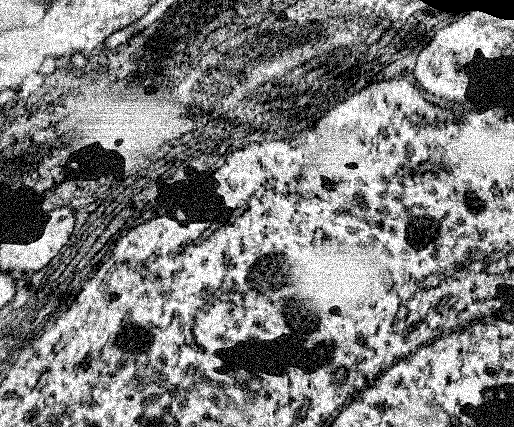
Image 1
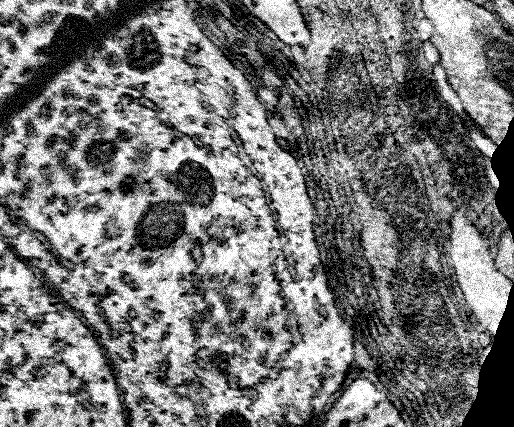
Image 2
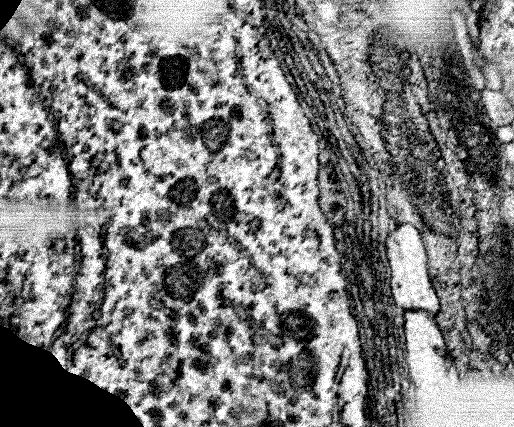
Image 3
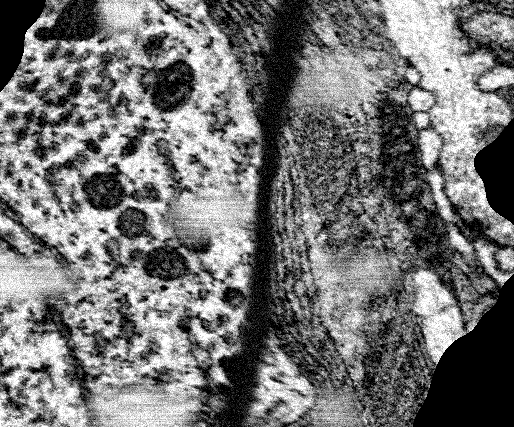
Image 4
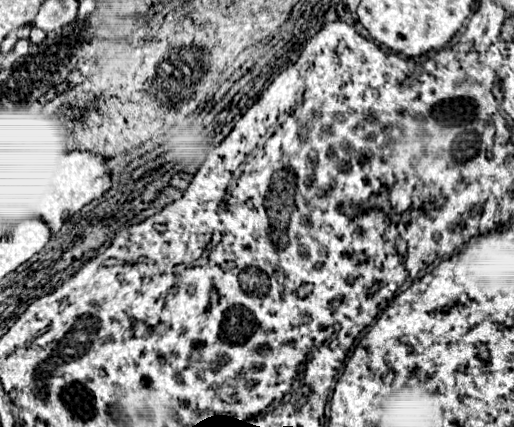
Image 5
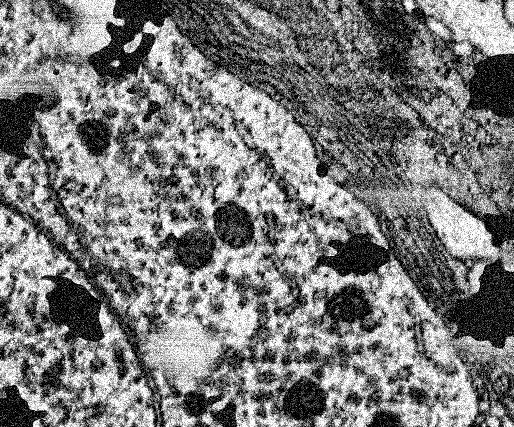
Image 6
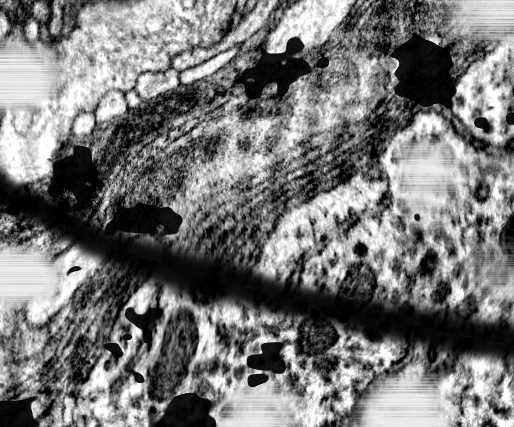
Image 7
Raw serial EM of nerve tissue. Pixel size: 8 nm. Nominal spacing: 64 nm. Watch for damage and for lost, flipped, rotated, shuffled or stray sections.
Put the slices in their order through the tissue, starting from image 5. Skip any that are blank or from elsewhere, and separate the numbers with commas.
5, 7, 3, 4, 2, 6, 1

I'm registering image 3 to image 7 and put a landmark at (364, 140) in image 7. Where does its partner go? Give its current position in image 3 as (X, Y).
(281, 31)

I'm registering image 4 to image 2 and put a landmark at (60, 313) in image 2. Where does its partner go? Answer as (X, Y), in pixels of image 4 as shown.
(50, 332)

